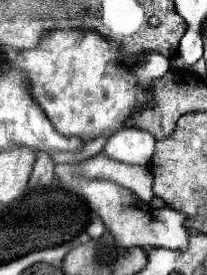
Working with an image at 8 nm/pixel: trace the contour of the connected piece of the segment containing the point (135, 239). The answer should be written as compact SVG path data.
M57 165L55 175L63 189L69 189L77 195L83 195L95 211L105 227L113 233L115 241L121 243L121 247L143 247L143 249L187 249L189 245L189 227L187 227L187 215L181 211L175 211L171 207L163 209L151 209L147 203L143 203L133 191L105 179L85 179L77 173L75 165Z

